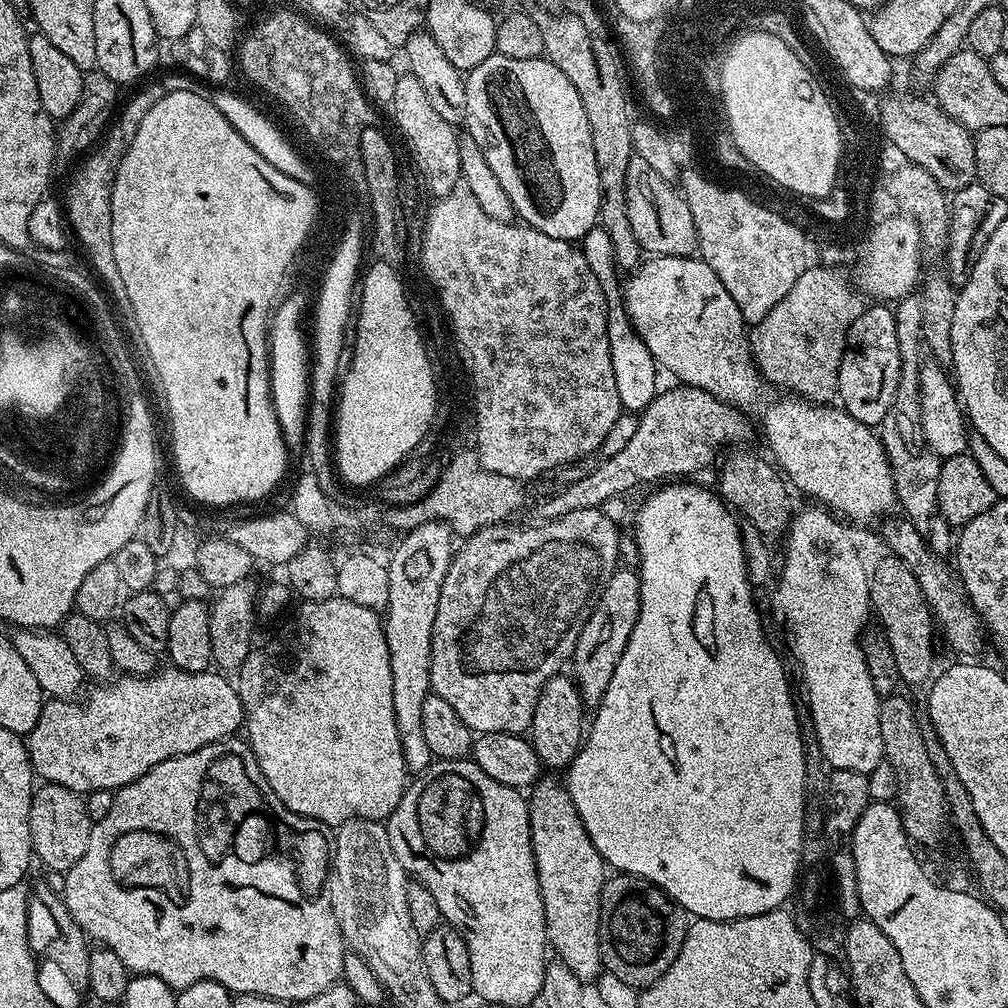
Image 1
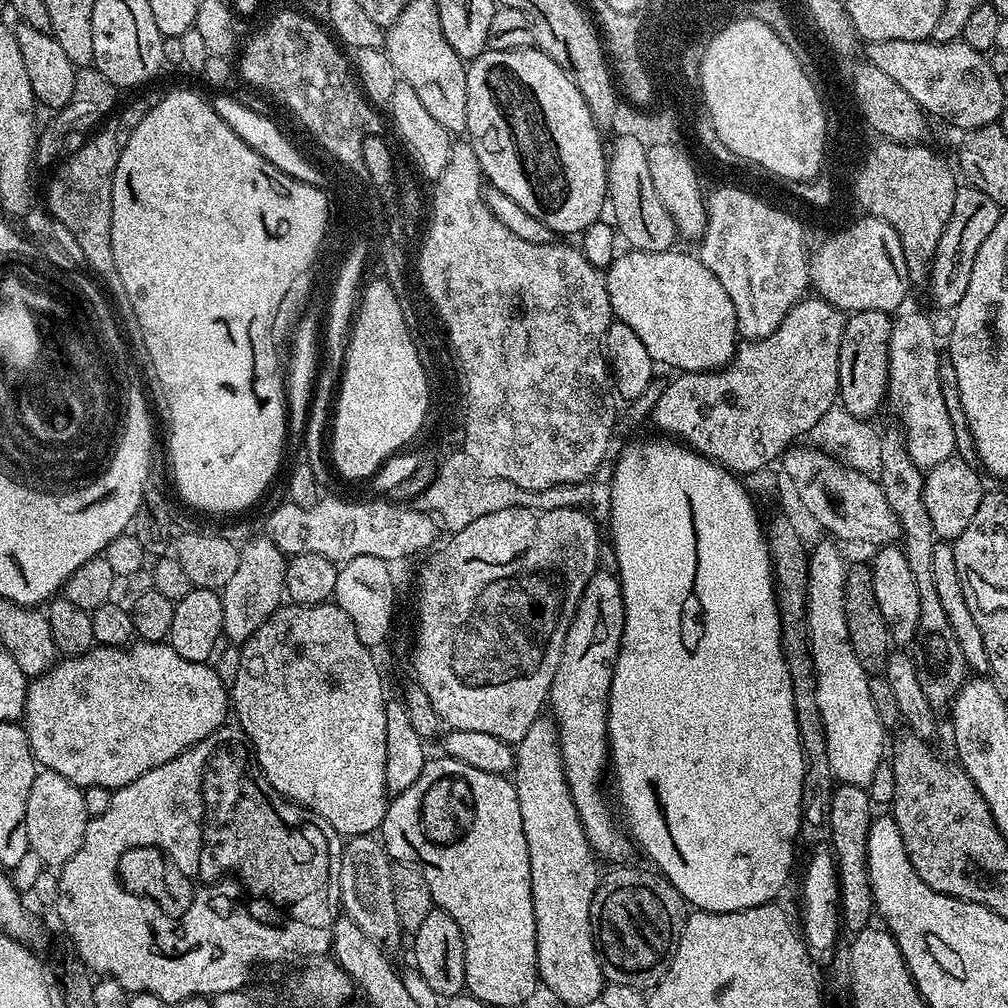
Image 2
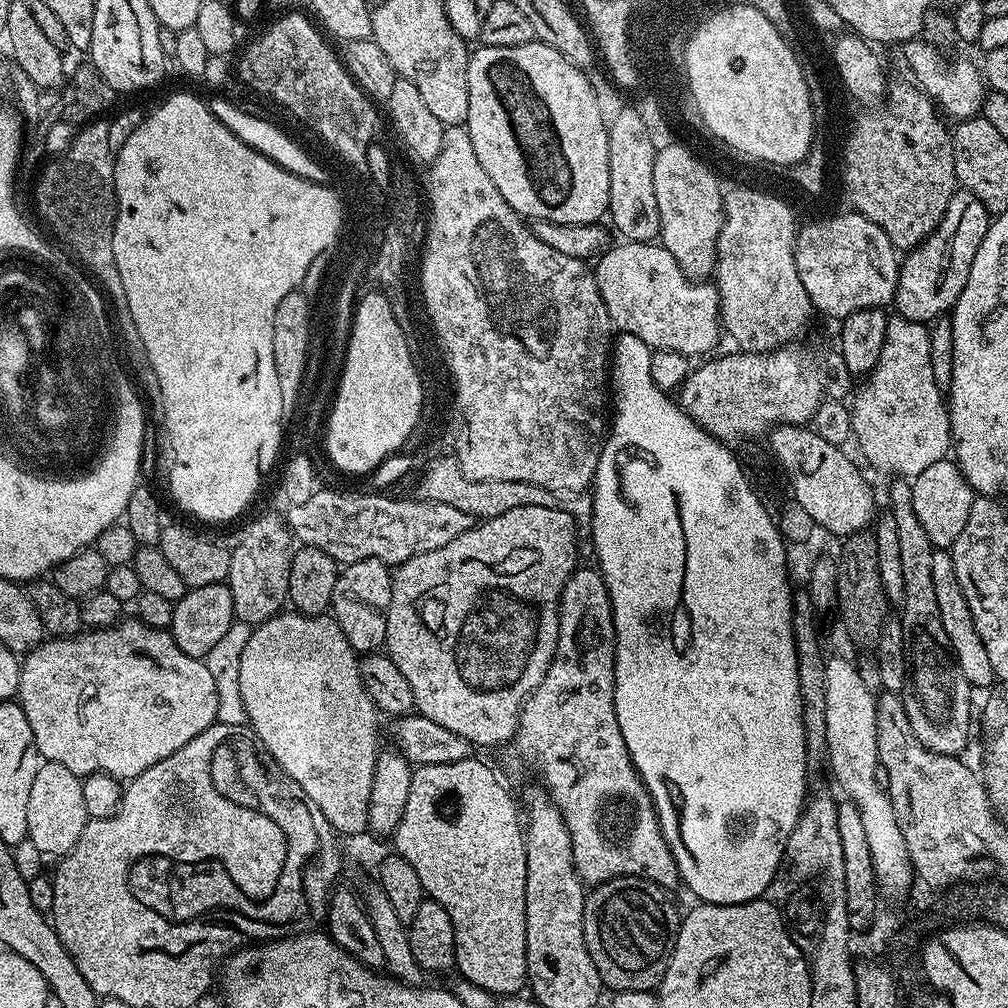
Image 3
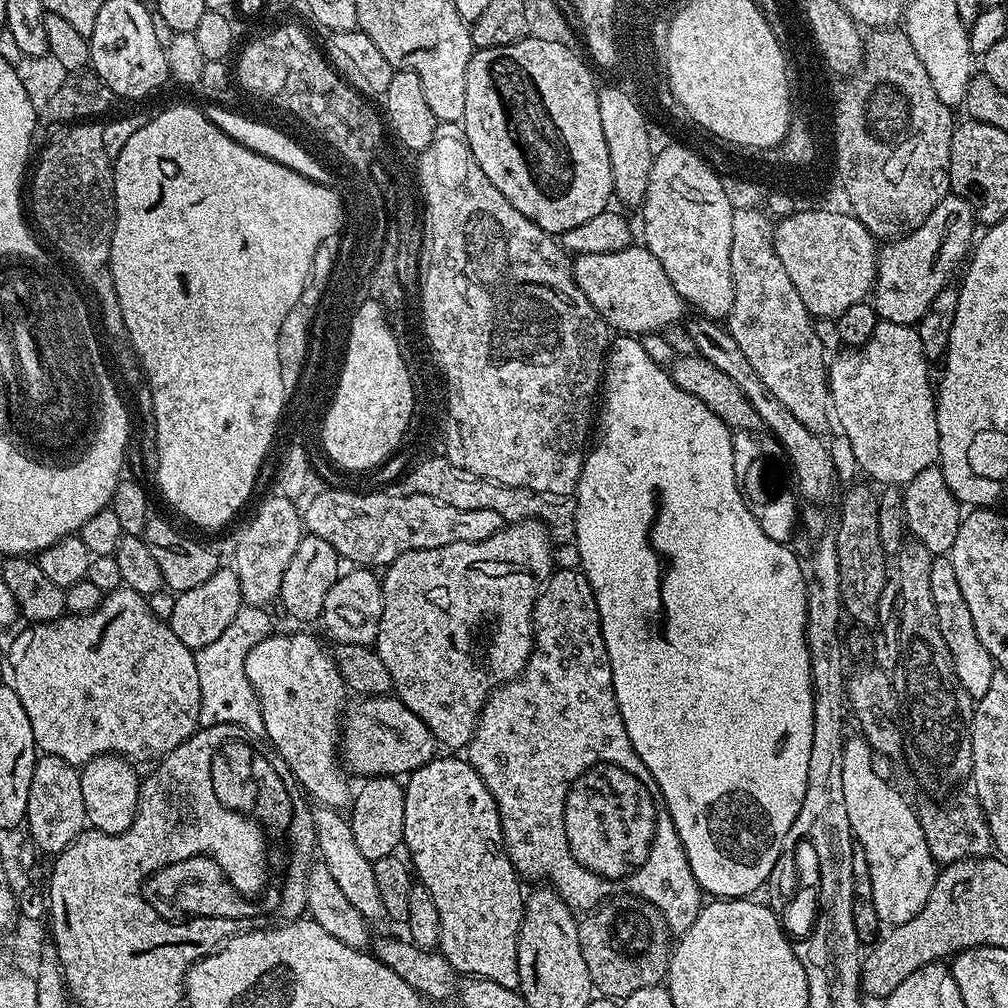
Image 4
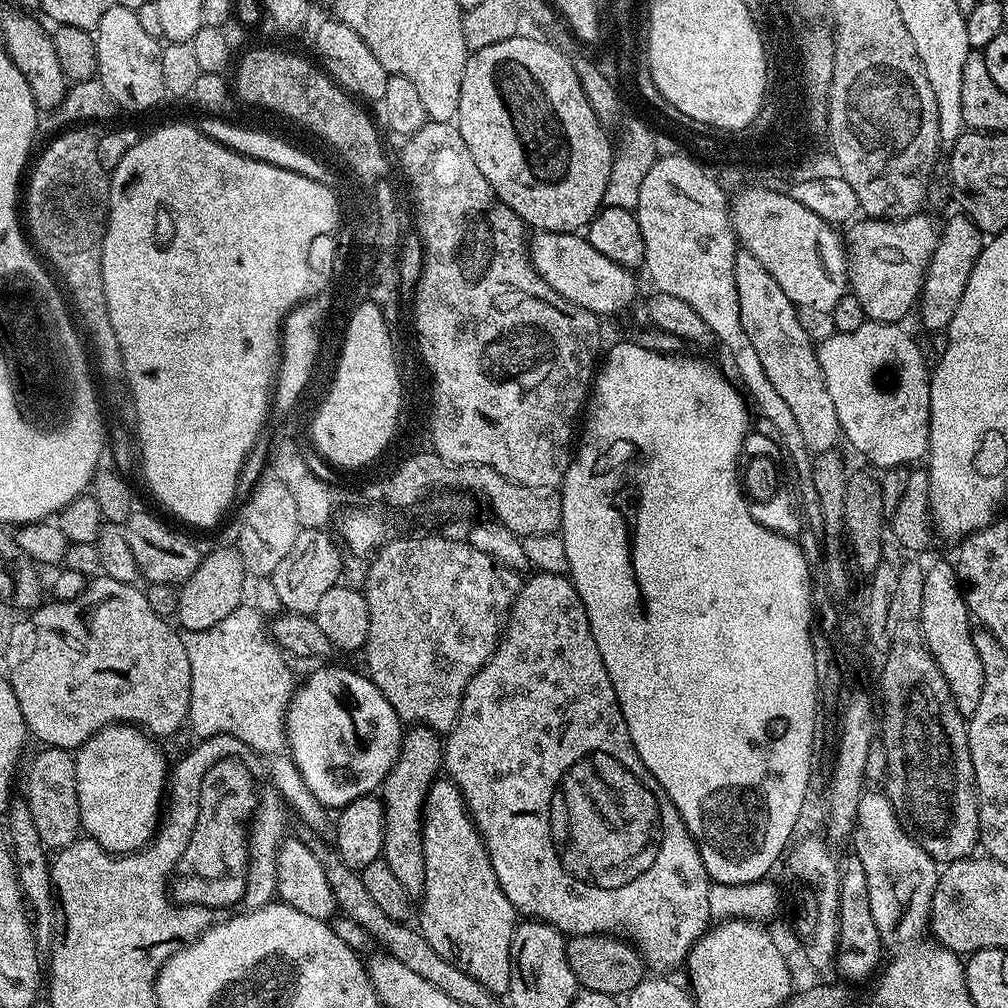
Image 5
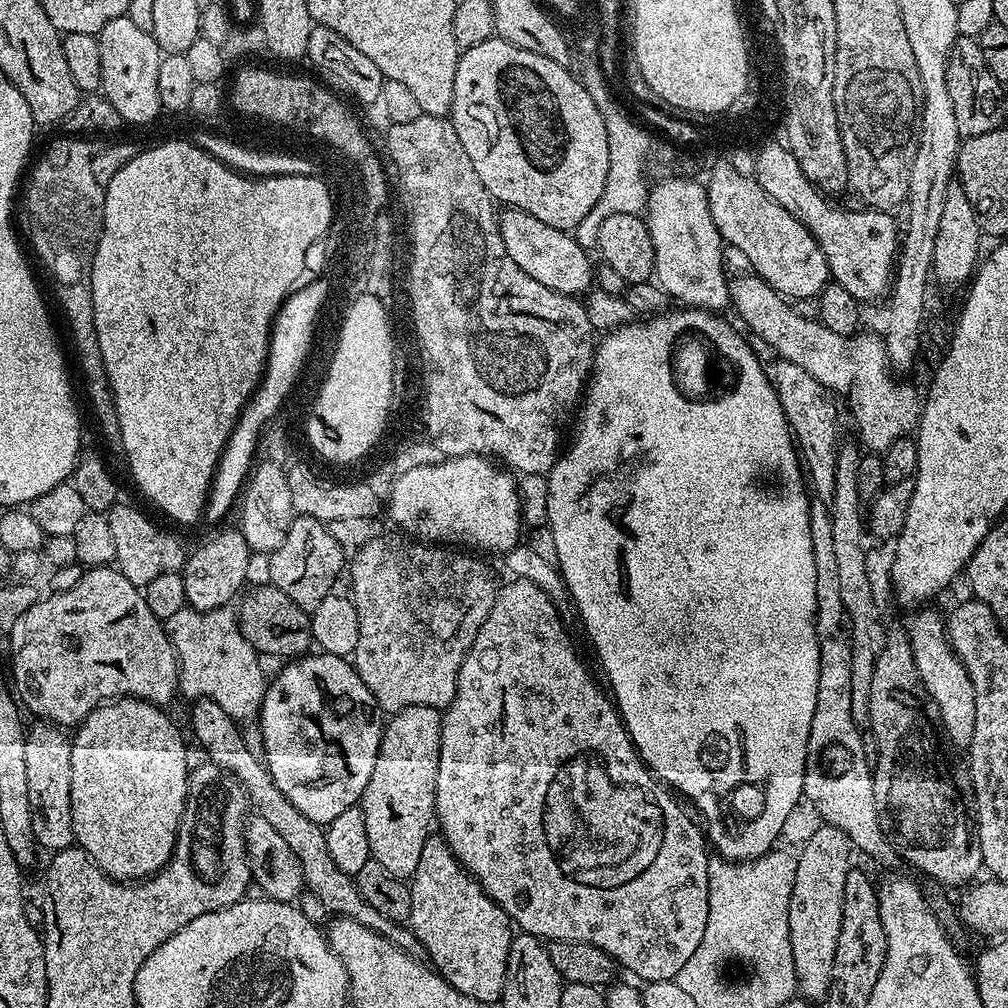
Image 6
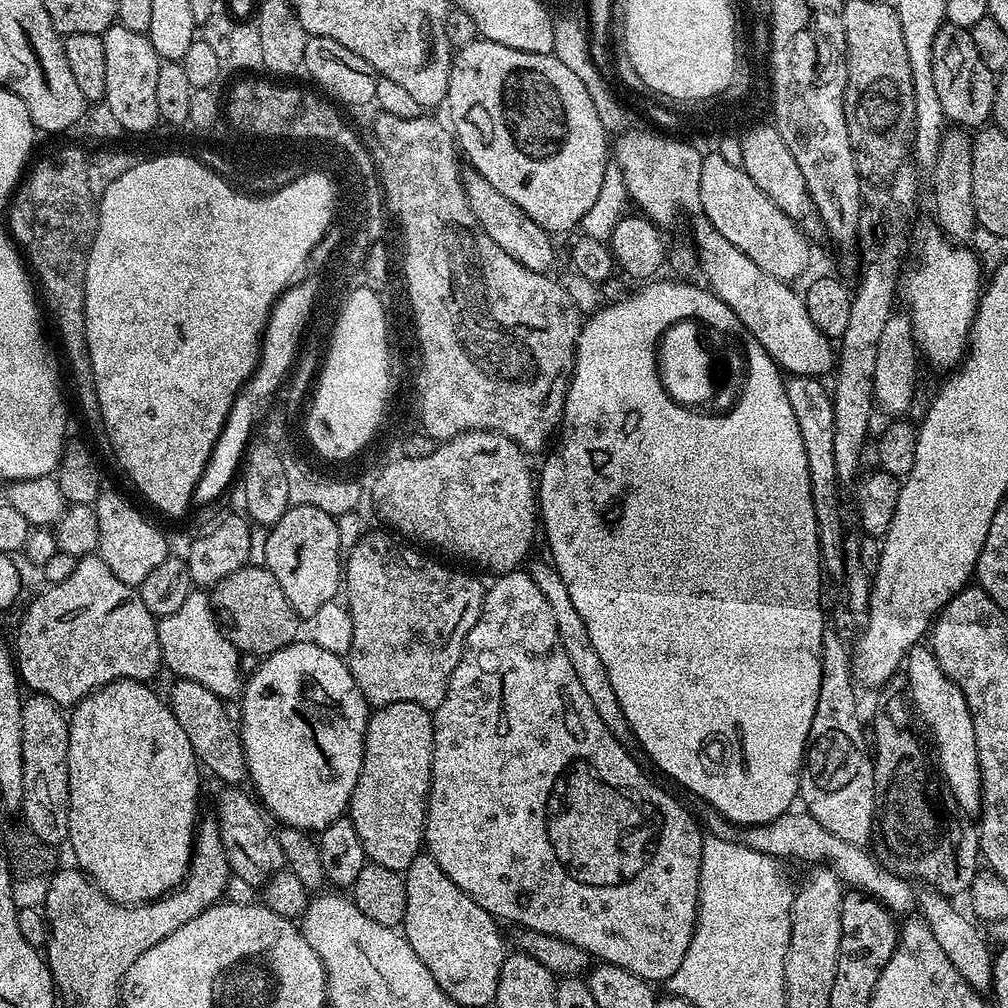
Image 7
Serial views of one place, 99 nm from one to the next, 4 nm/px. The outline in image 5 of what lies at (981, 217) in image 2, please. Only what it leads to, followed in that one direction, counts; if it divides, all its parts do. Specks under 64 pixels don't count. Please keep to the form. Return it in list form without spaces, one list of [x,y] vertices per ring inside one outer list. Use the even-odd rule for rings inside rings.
[[[924,215],[908,216],[905,220],[860,218],[847,229],[850,292],[862,302],[867,319],[900,324],[903,316],[917,307],[938,239],[938,224]]]

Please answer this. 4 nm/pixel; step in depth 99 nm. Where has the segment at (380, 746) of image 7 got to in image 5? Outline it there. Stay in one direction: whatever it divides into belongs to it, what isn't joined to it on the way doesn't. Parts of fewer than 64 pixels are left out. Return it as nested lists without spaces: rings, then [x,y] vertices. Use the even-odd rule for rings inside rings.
[[[415,725],[404,733],[404,743],[396,765],[388,771],[388,776],[382,785],[382,799],[386,809],[386,827],[384,829],[383,860],[388,863],[390,870],[402,886],[406,886],[406,894],[419,898],[424,894],[426,886],[426,858],[422,850],[422,834],[424,833],[424,800],[428,797],[428,785],[437,779],[442,768],[442,740],[431,728]]]

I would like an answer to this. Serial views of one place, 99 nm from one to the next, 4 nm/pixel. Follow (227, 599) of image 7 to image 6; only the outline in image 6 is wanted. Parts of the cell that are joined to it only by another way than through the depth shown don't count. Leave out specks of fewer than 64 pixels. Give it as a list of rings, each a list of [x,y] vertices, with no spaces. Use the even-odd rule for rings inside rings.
[[[271,583],[245,591],[239,604],[240,630],[246,638],[246,642],[258,653],[264,656],[266,654],[296,658],[313,647],[309,613],[294,602],[290,602],[290,598],[286,598],[286,594],[282,594],[282,590],[278,590]]]

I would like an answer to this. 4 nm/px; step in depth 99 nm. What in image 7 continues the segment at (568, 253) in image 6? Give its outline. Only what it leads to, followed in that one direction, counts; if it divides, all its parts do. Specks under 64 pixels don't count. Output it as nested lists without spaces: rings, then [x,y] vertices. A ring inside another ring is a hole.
[[[465,167],[462,179],[466,202],[470,202],[470,210],[474,210],[474,218],[478,218],[482,230],[490,234],[490,239],[497,246],[502,246],[502,250],[506,250],[506,254],[510,254],[514,262],[522,262],[522,266],[535,272],[551,273],[552,263],[556,260],[556,248],[552,245],[553,237],[550,233],[534,223],[518,206],[514,206],[510,198],[498,194],[498,190],[494,190],[494,186],[490,186],[490,182],[486,182],[486,178],[482,178],[482,174],[478,174],[475,168]]]

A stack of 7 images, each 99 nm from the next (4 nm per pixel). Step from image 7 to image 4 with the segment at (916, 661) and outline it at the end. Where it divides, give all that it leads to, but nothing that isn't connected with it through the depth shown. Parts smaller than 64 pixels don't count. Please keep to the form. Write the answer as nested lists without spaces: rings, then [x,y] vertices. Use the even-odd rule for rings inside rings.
[[[947,555],[937,556],[930,566],[930,594],[934,594],[934,614],[938,614],[938,630],[942,630],[942,642],[950,650],[954,666],[954,675],[958,678],[960,689],[973,701],[982,698],[990,690],[990,678],[994,678],[997,667],[992,662],[991,654],[982,646],[978,630],[974,630],[974,618],[970,618],[970,606],[958,590],[958,577],[954,575],[954,566]]]

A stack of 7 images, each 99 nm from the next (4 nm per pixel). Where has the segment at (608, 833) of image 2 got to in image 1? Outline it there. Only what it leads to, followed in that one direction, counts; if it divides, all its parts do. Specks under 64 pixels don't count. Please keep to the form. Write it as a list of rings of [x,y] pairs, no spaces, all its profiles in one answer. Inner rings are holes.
[[[625,566],[617,567],[616,573],[609,578],[606,586],[596,597],[592,605],[590,618],[586,626],[582,626],[582,634],[578,634],[576,648],[572,651],[570,672],[574,677],[580,696],[585,705],[599,705],[601,698],[610,686],[610,678],[614,678],[614,670],[622,658],[628,645],[630,634],[640,617],[640,574],[632,572]]]

